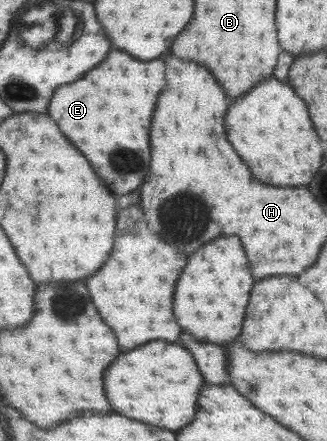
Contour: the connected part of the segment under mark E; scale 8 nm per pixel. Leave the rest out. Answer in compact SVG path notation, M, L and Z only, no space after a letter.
M114 50L98 70L90 70L86 78L80 78L74 86L62 86L62 90L54 94L50 118L54 118L64 136L94 162L94 170L106 178L106 186L118 196L138 188L150 172L148 132L156 96L164 86L162 60L140 62L130 54Z

